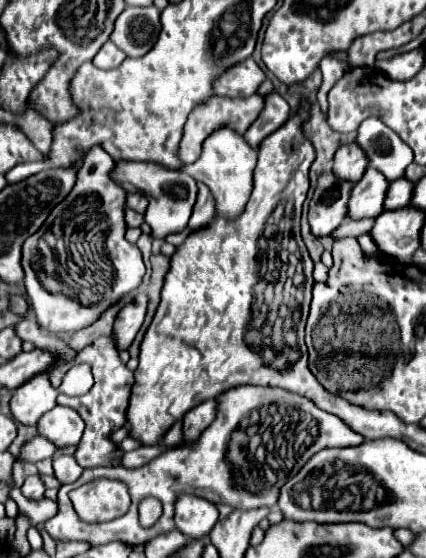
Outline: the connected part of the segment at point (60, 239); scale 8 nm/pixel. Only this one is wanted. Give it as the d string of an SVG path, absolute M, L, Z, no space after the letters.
M92 146L72 192L54 206L46 224L22 246L24 286L42 330L78 332L142 282L146 268L138 246L124 238L126 192L108 176L112 168L112 156L104 148Z

